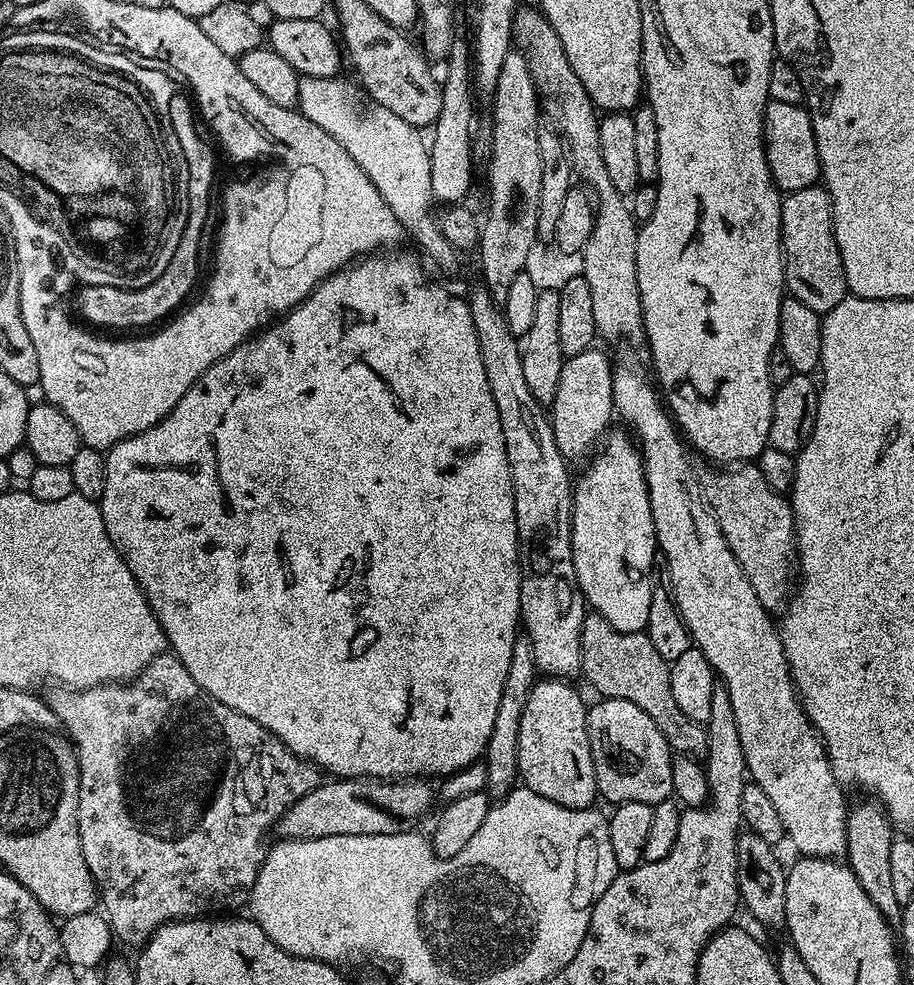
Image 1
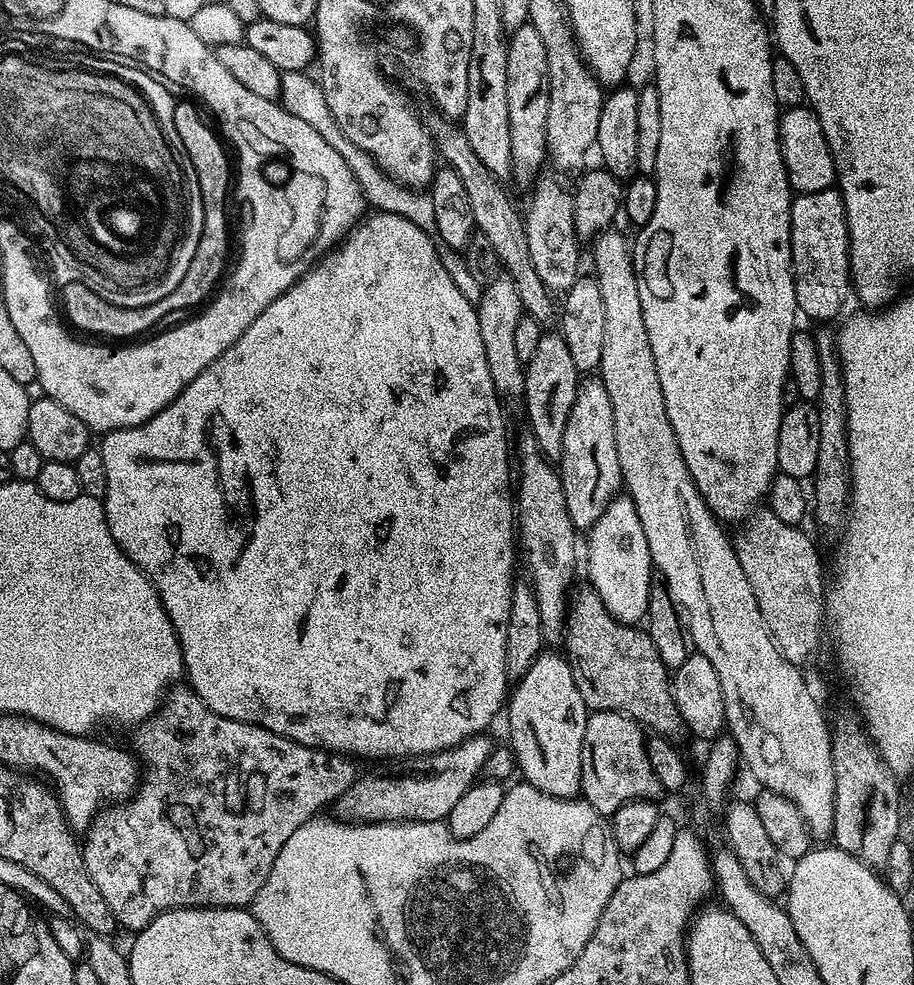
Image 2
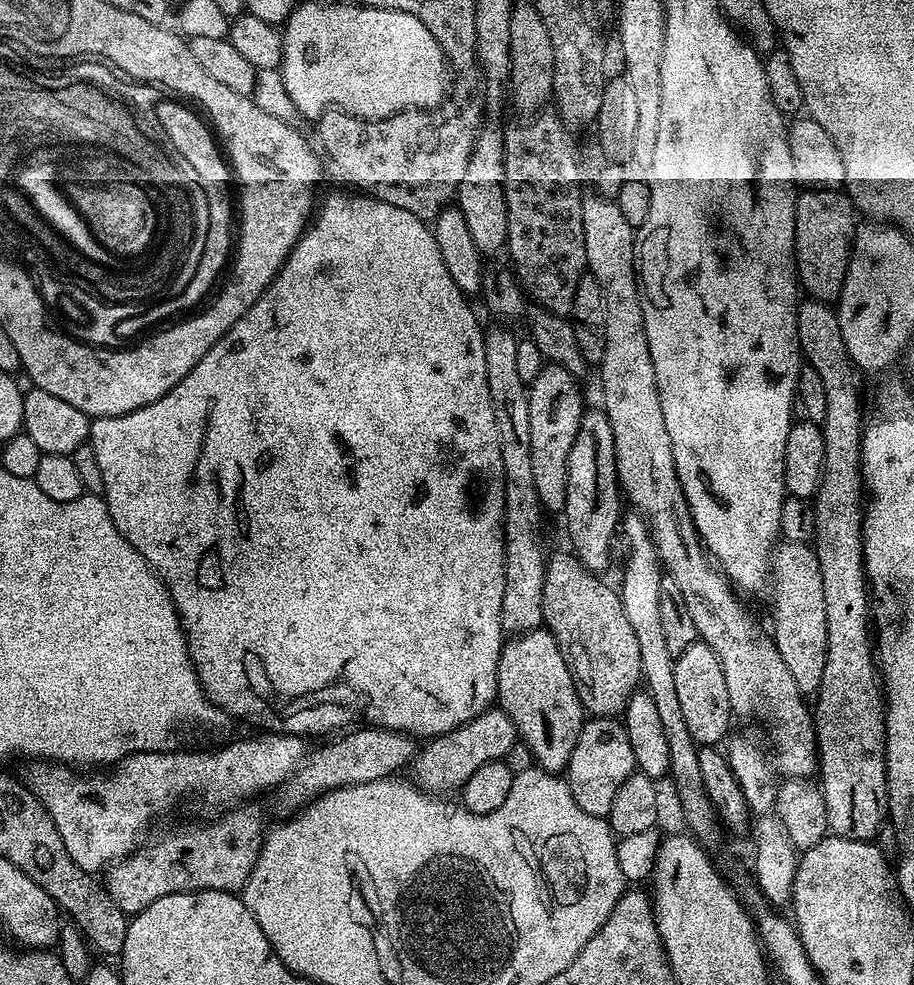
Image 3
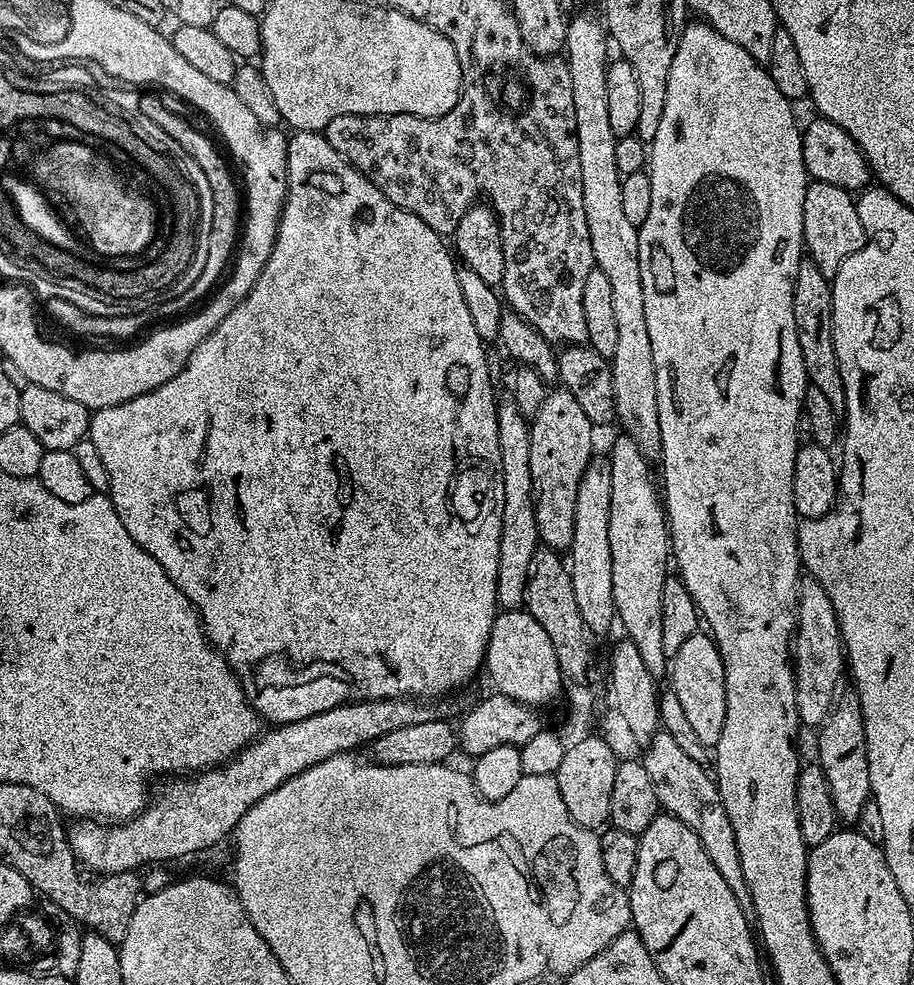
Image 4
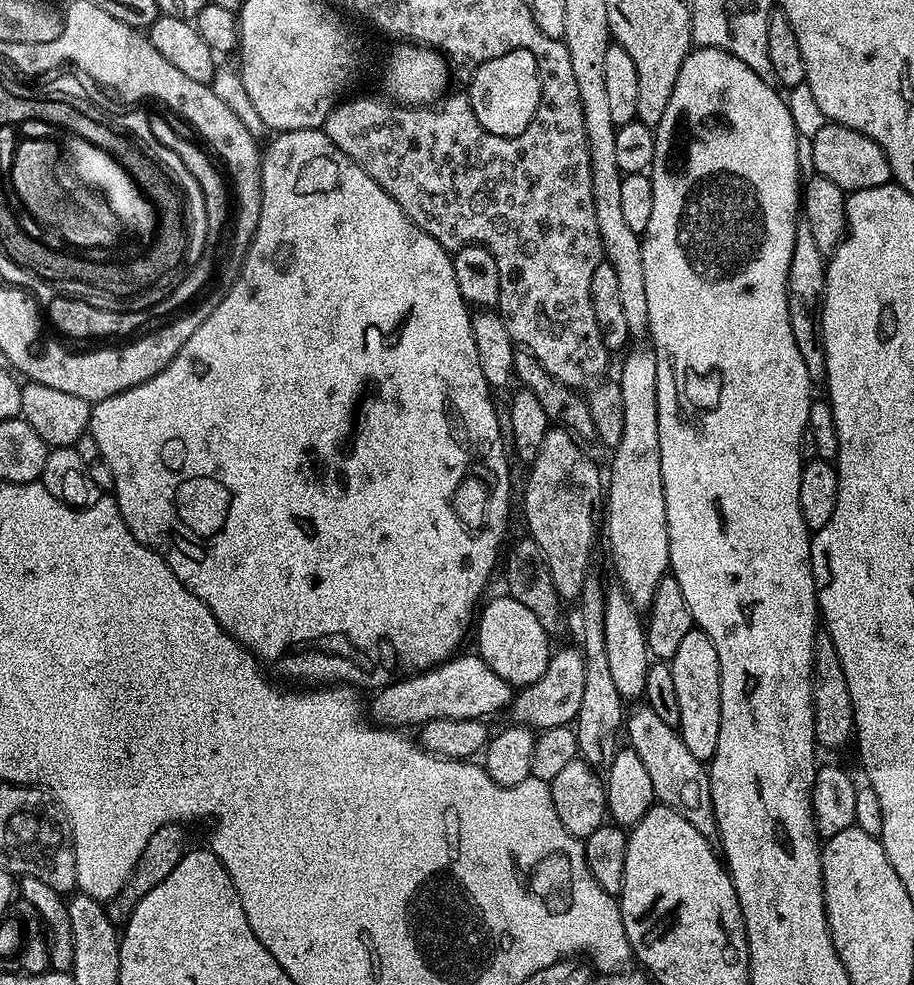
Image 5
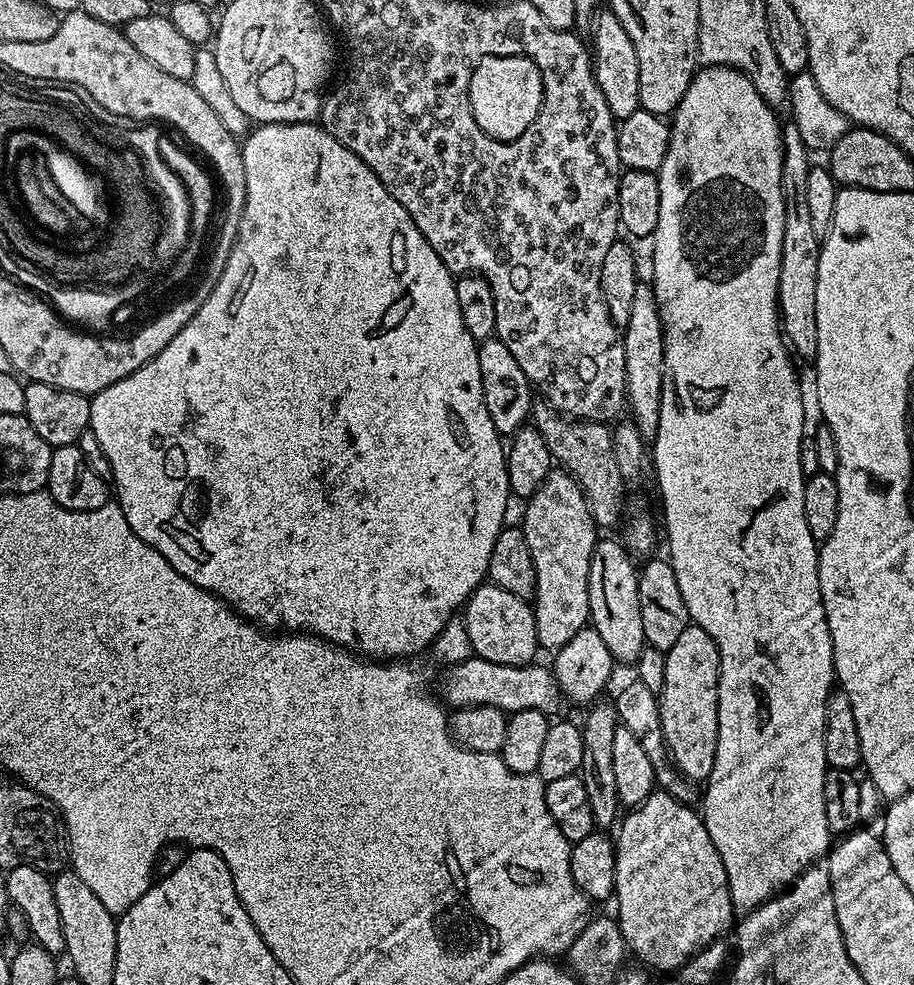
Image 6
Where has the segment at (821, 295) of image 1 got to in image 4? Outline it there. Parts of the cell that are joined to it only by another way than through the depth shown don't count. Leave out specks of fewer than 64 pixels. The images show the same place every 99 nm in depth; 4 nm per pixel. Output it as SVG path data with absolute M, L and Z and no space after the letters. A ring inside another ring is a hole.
M812 180L806 190L806 202L802 210L802 230L807 259L812 260L814 266L818 266L818 270L822 270L822 274L829 278L836 276L842 262L846 262L850 254L862 250L862 246L868 240L866 230L862 226L862 218L858 218L856 196L847 192L842 186L830 186L830 182L818 182L817 180Z

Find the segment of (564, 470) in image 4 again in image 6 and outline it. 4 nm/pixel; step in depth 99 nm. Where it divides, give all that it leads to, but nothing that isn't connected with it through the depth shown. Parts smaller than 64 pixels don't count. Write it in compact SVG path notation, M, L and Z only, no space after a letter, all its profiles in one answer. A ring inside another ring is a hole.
M554 470L542 482L533 496L527 497L524 508L522 535L524 545L528 547L530 558L534 562L536 594L531 601L532 613L536 619L536 642L541 649L559 650L578 634L578 630L589 627L592 611L590 610L590 558L598 539L598 525L590 514L584 492L578 482L563 470Z

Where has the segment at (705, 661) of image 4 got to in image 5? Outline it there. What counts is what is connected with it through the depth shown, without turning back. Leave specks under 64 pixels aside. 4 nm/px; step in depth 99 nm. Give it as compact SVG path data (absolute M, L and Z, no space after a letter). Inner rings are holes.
M693 630L678 645L678 654L671 660L674 674L674 691L678 693L679 734L694 758L711 761L714 750L718 750L718 726L722 722L720 701L720 667L718 650L705 632Z

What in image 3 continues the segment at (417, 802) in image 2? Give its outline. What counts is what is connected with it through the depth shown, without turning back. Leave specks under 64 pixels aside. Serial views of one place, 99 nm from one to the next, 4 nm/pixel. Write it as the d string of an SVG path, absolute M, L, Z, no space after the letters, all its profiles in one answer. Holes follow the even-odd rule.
M493 706L486 709L478 718L458 726L441 736L433 736L427 741L428 744L417 751L416 757L410 765L411 783L421 788L423 792L433 794L452 794L452 791L463 789L464 783L479 770L486 766L486 762L504 760L507 757L510 746L518 742L516 727L503 708Z

